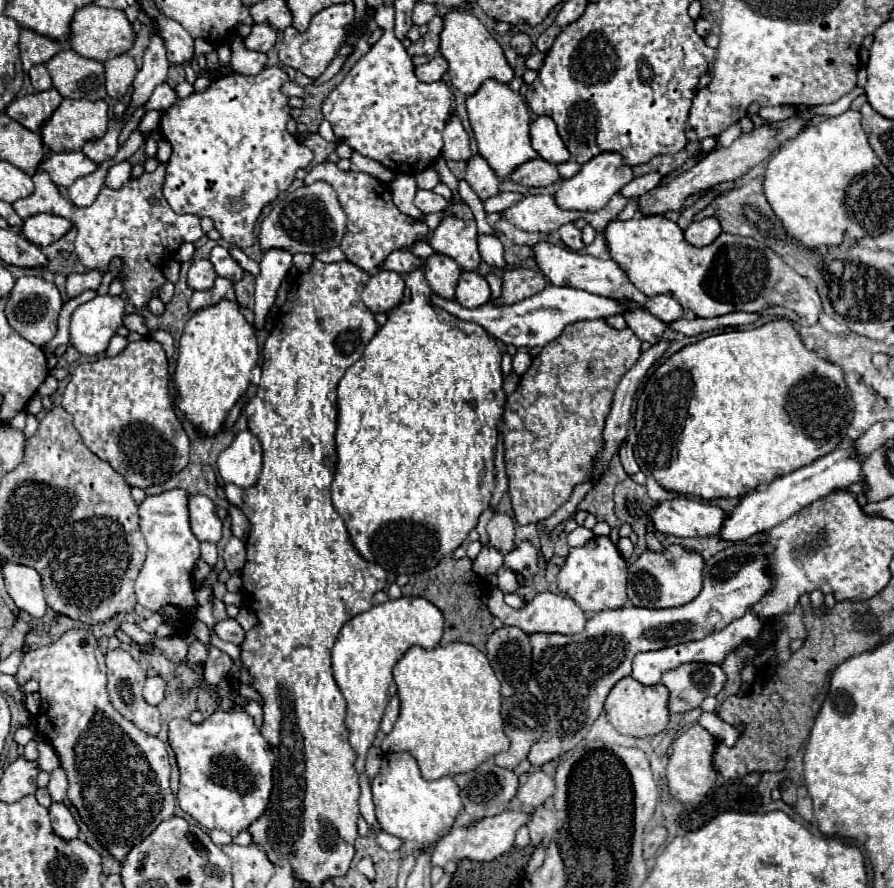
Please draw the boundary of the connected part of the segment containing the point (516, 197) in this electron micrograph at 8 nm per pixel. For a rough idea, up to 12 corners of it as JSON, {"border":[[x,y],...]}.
{"border":[[500,192],[484,204],[486,212],[500,212],[526,198],[522,192]]}

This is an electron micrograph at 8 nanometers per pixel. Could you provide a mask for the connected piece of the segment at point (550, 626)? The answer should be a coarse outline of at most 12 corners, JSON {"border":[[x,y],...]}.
{"border":[[494,588],[488,610],[530,634],[578,634],[586,614],[568,596],[542,592],[524,608]]}

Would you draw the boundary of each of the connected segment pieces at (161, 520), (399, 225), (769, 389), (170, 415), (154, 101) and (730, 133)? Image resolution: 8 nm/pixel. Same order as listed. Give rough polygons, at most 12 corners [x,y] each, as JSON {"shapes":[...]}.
{"shapes":[[[146,496],[138,602],[196,608],[188,496]],[[326,160],[304,184],[332,184],[348,216],[340,244],[368,274],[430,230],[390,186]],[[786,318],[644,384],[662,488],[740,498],[846,438],[838,364]],[[154,338],[80,364],[62,396],[130,486],[186,468]],[[160,84],[144,110],[164,112],[176,102],[176,92]],[[740,124],[720,134],[718,146],[730,146],[740,134]]]}

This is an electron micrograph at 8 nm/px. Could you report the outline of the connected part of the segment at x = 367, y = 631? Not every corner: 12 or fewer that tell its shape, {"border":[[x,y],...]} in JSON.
{"border":[[420,596],[348,620],[332,648],[358,752],[360,814],[374,816],[364,756],[410,646],[436,648],[444,616]]}

